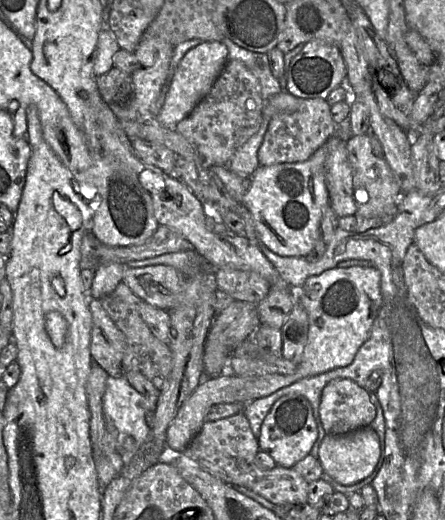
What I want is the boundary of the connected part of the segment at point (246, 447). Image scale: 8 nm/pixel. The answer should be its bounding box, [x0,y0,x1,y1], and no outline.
[175,412,309,504]

